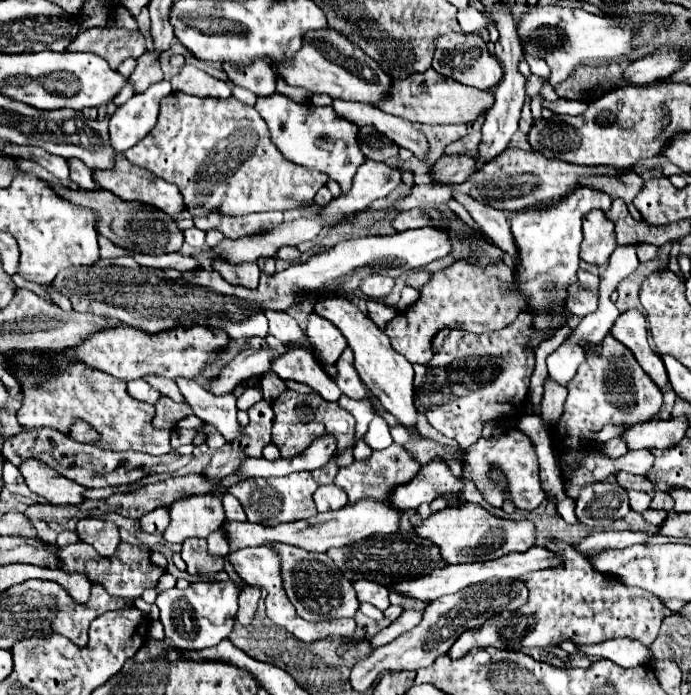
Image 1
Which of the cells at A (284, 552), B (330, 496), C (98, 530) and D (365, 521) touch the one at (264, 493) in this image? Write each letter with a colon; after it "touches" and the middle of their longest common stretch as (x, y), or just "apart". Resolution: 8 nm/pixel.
A: apart
B: touches (313, 500)
C: apart
D: touches (279, 524)

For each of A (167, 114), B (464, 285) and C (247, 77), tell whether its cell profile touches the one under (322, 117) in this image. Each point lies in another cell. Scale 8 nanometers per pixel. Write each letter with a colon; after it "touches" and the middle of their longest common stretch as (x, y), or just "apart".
A: touches (280, 151)
B: apart
C: touches (266, 96)

